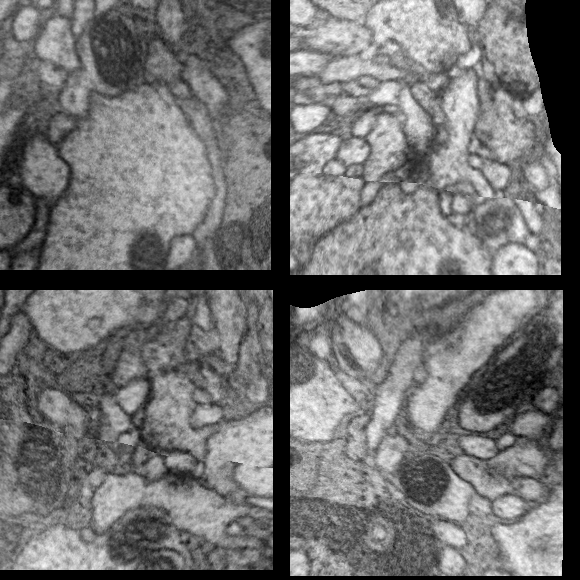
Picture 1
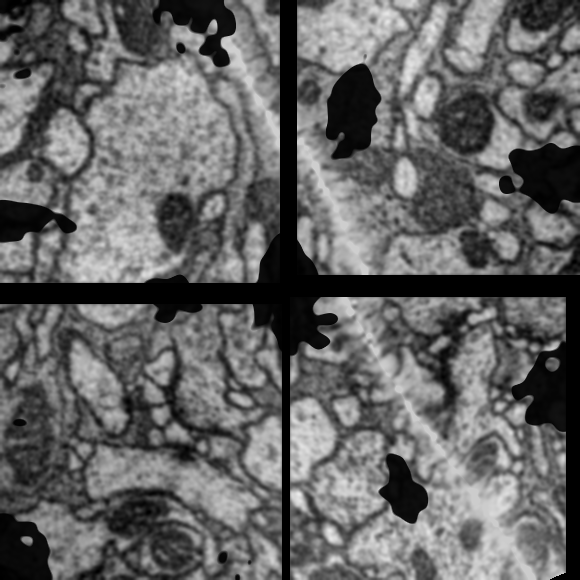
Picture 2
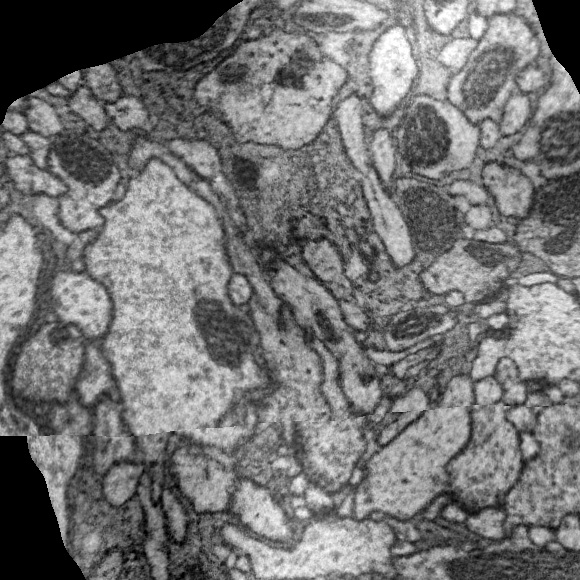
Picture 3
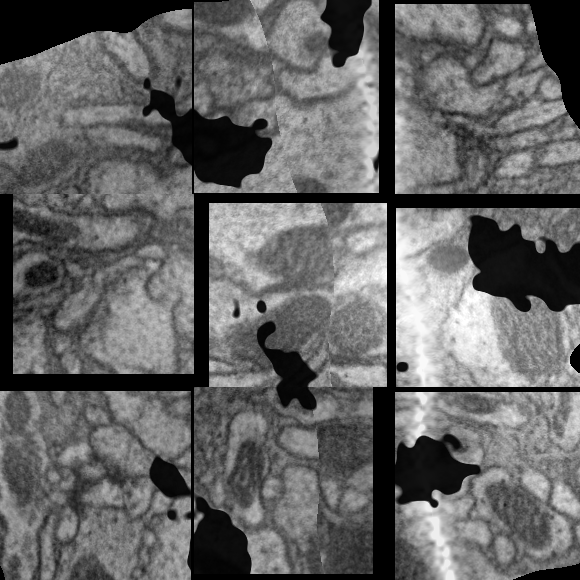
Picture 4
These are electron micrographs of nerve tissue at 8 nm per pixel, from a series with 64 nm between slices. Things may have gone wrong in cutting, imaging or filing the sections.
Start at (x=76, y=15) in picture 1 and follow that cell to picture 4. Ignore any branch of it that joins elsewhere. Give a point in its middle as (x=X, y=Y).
(x=523, y=87)

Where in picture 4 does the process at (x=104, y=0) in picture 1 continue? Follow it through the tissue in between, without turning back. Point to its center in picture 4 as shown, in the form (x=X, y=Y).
(x=549, y=90)

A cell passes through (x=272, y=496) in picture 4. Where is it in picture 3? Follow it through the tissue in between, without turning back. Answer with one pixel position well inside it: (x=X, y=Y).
(x=455, y=298)

